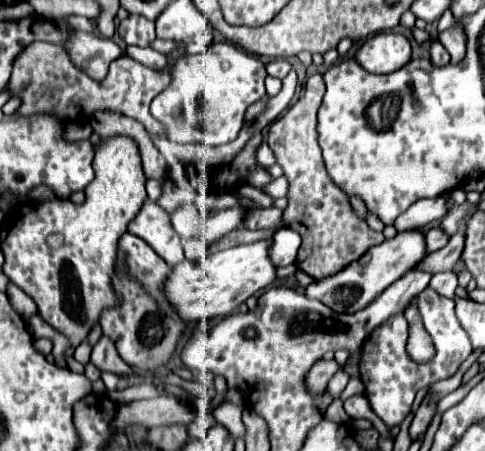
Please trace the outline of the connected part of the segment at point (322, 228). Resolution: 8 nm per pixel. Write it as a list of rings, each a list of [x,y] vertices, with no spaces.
[[[319,73],[311,75],[305,83],[303,97],[289,107],[277,121],[269,127],[269,147],[273,149],[277,163],[285,171],[289,179],[289,205],[283,211],[283,227],[297,231],[303,237],[297,267],[303,269],[313,279],[329,277],[345,269],[345,265],[357,261],[371,245],[381,243],[385,237],[383,233],[373,231],[365,219],[361,219],[351,203],[349,197],[333,185],[321,155],[321,147],[317,143],[317,109],[321,105],[325,93],[325,83]]]

